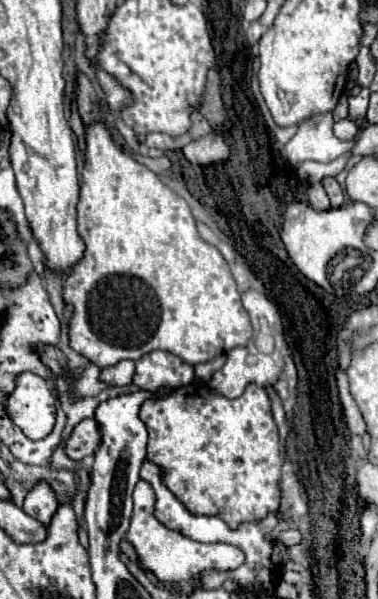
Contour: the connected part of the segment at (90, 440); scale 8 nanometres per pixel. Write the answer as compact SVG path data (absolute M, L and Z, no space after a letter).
M83 419L75 429L71 439L67 441L67 455L71 459L81 461L83 457L89 457L95 453L95 449L99 449L99 423L95 419Z

